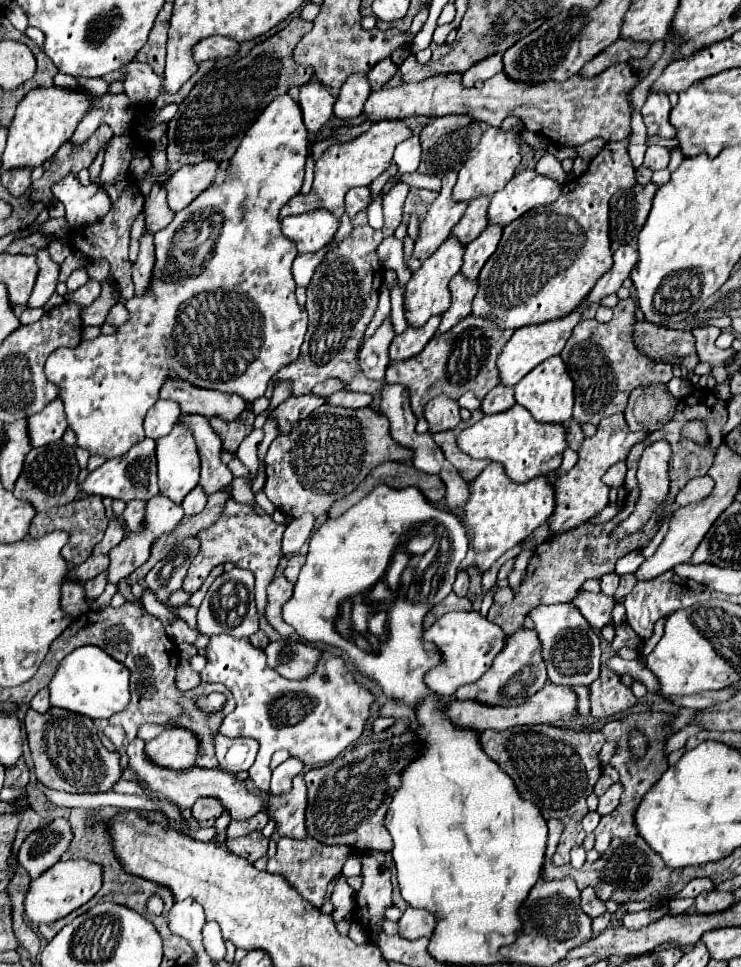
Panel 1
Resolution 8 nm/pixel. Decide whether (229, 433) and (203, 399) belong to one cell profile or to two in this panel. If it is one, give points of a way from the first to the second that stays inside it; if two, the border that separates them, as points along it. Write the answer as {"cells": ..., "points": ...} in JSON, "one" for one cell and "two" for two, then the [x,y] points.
{"cells":"two","points":[[209,419],[218,417],[218,419],[224,420],[224,423],[234,423],[234,421],[238,420],[239,416],[242,415],[242,413],[246,409]]}

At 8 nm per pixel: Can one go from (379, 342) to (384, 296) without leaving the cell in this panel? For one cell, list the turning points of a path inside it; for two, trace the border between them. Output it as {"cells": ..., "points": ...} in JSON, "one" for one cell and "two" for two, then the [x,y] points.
{"cells":"two","points":[[360,350],[363,348],[365,340],[369,340],[375,334],[375,330],[383,324],[383,320],[390,316]]}

